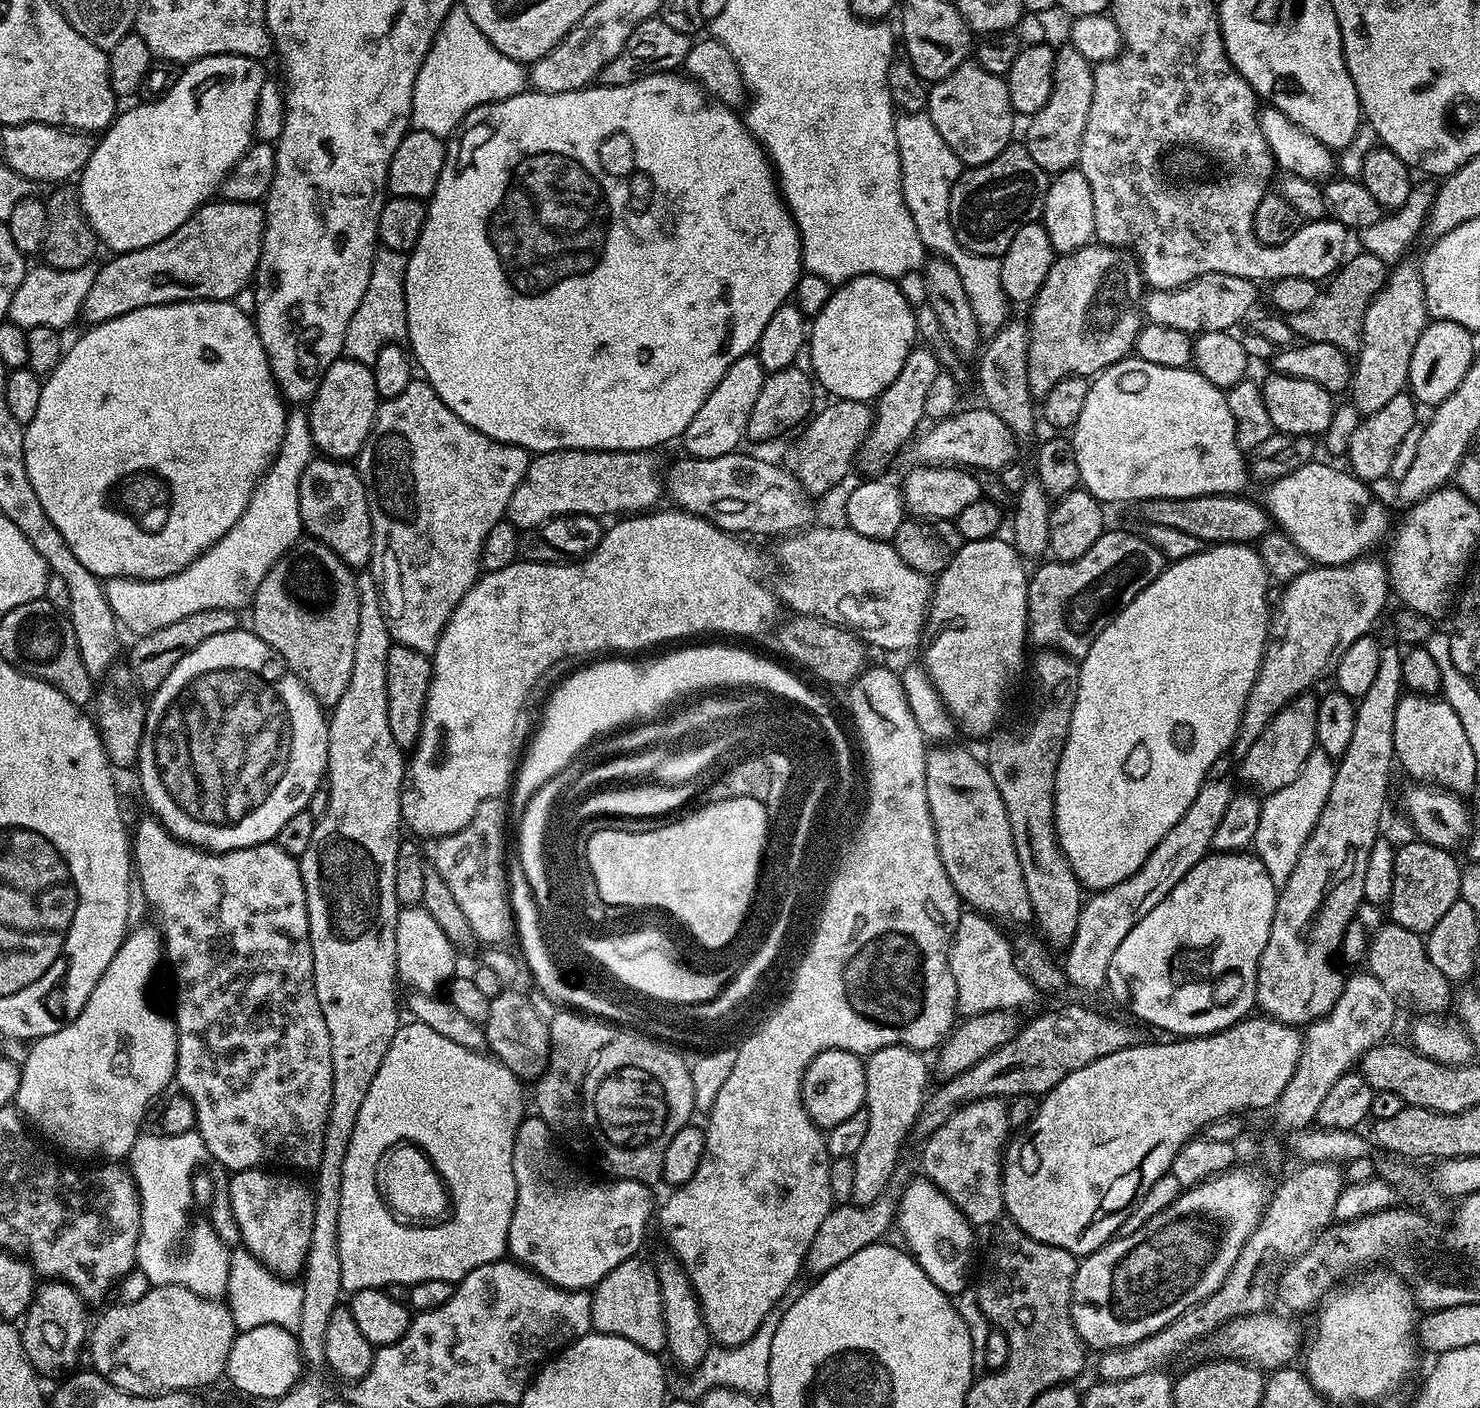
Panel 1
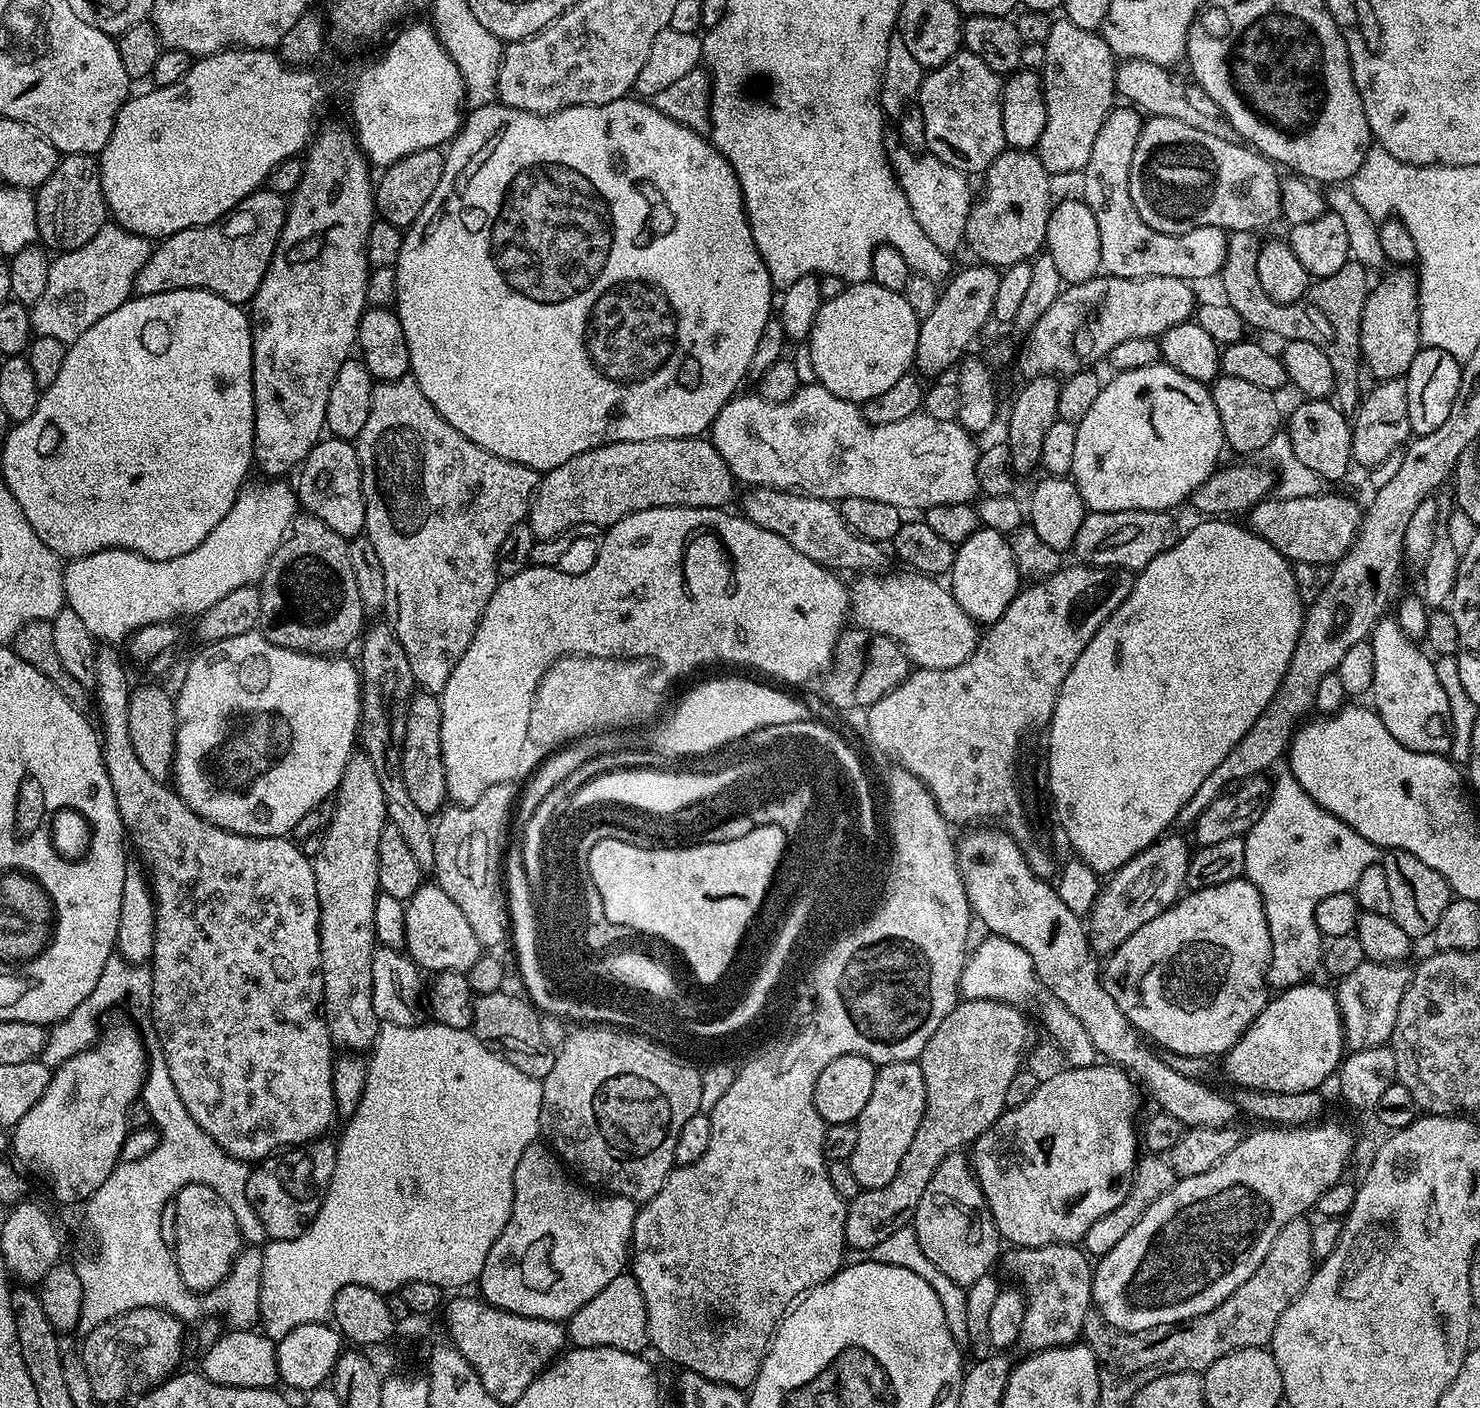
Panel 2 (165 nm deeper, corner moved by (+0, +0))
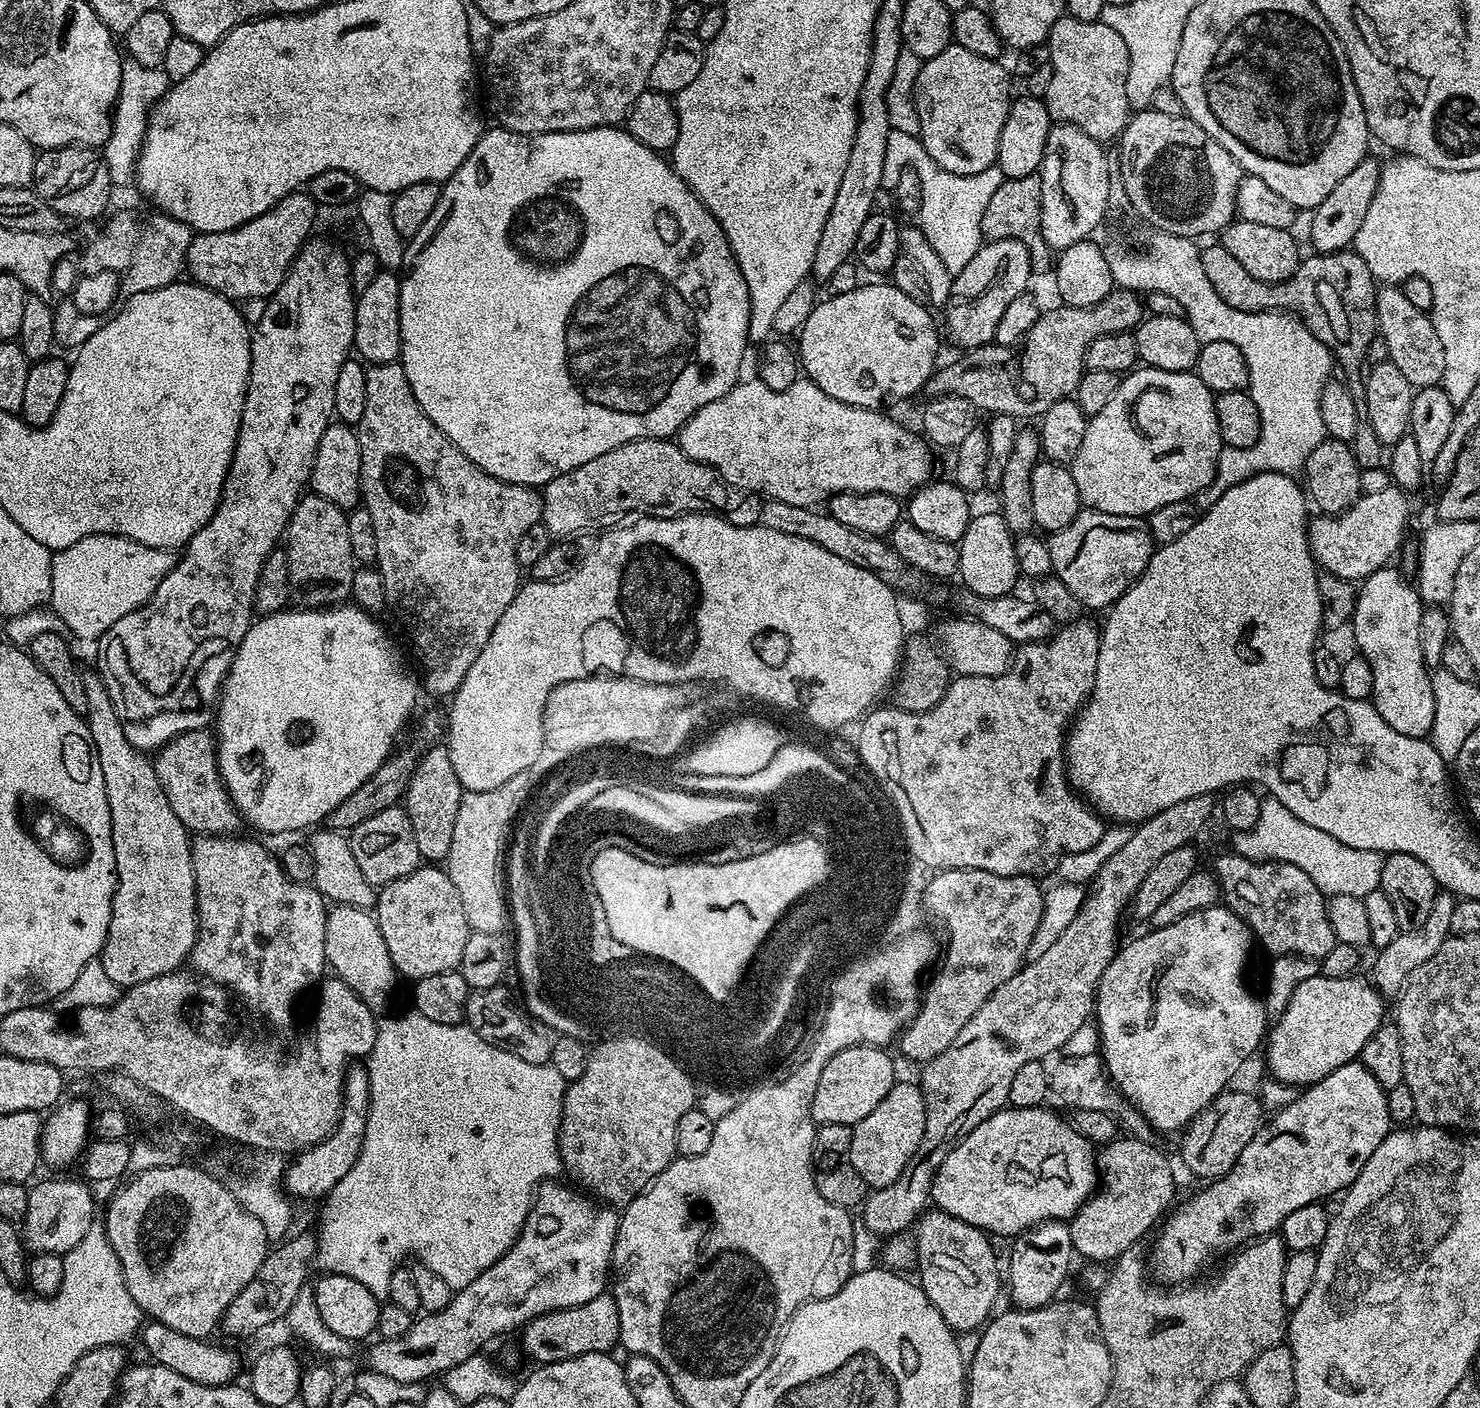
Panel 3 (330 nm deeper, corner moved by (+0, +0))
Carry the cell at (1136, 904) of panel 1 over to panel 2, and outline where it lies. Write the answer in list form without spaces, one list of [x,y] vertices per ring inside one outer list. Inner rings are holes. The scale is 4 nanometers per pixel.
[[[1168,834],[1159,838],[1146,850],[1138,853],[1107,879],[1109,880],[1107,885],[1105,883],[1101,887],[1086,922],[1089,948],[1095,955],[1111,955],[1112,951],[1117,949],[1130,934],[1140,929],[1146,922],[1150,922],[1151,918],[1156,918],[1158,914],[1164,912],[1169,905],[1179,899],[1184,888],[1185,876],[1189,870],[1192,848],[1182,837],[1172,835]]]

